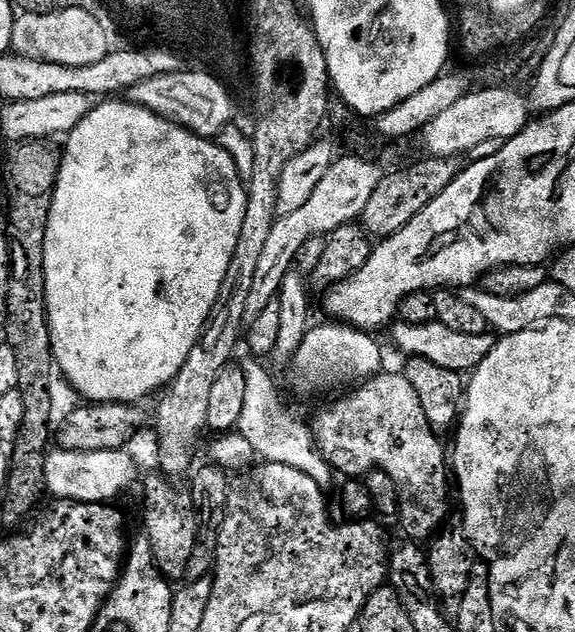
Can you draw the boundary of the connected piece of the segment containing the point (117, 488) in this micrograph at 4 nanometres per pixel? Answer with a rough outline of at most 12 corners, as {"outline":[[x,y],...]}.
{"outline":[[128,450],[45,457],[61,501],[113,501],[137,479]]}

